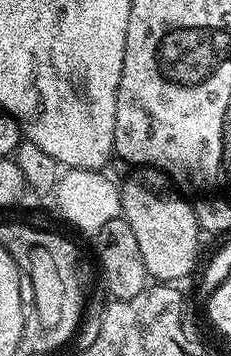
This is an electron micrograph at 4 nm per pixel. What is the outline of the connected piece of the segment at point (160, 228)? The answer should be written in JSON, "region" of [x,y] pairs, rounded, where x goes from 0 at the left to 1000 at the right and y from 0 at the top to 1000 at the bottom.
{"region":[[[610,469],[519,517],[519,590],[615,702],[615,736],[675,792],[779,792],[848,753],[874,643],[827,570],[753,525],[723,492],[667,472]]]}

